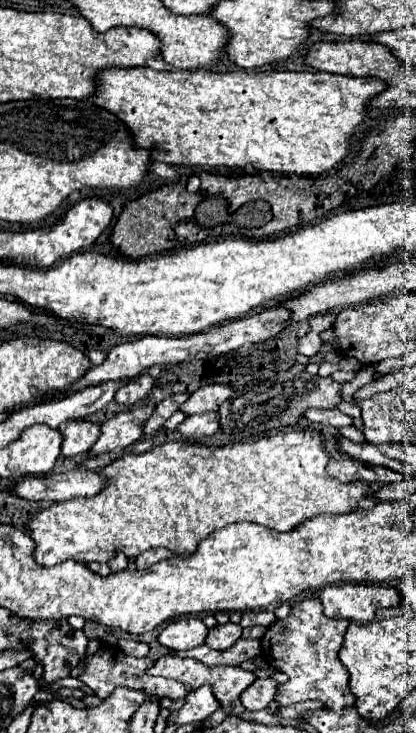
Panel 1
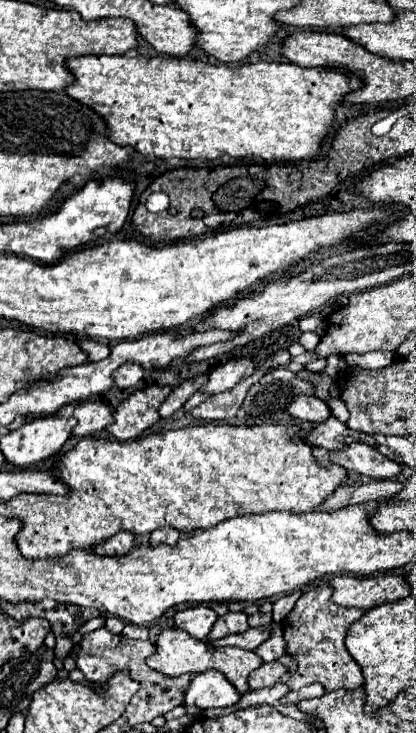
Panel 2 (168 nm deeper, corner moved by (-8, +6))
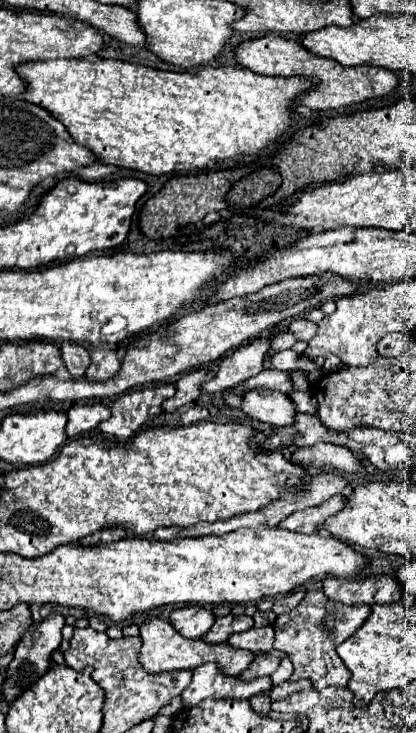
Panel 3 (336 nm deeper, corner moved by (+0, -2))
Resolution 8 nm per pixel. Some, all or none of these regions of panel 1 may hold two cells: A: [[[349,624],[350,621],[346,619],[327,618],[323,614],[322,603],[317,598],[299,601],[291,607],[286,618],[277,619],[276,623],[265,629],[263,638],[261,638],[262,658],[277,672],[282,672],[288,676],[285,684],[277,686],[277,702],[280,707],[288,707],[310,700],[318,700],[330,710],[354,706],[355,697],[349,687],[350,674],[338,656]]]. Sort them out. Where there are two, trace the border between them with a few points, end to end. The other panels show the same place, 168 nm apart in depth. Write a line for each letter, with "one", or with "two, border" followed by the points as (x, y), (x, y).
A: one

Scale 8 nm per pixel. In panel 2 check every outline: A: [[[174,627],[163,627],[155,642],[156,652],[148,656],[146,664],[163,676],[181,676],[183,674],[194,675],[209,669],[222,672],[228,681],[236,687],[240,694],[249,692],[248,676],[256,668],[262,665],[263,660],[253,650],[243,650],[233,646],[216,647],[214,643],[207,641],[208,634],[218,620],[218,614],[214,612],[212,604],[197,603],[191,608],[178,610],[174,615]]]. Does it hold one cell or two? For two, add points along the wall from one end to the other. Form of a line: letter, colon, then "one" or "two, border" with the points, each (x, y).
A: two, border (174, 625), (184, 629), (193, 637), (206, 641)

